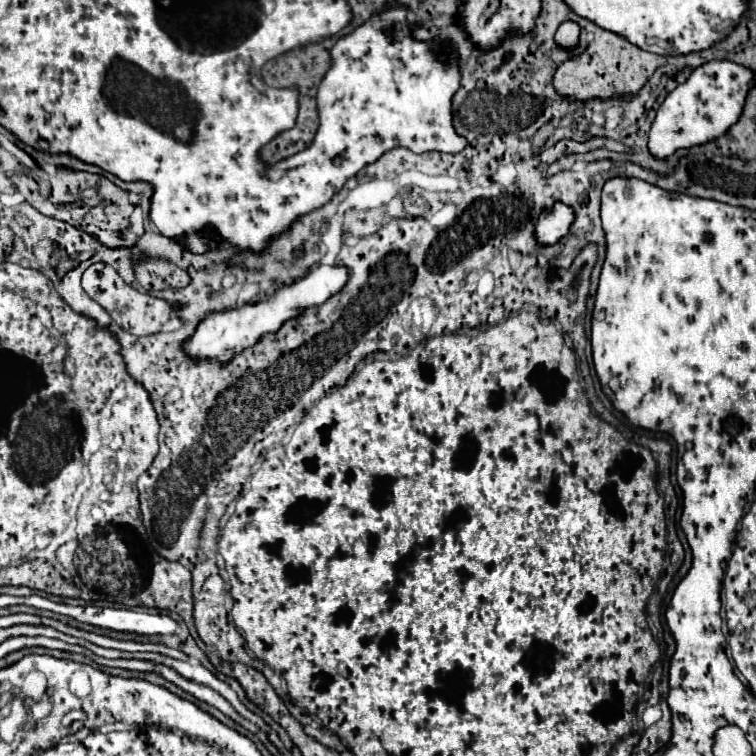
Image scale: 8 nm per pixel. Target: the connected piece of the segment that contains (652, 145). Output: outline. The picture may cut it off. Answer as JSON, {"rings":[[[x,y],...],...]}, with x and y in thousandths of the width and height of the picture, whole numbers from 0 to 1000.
{"rings":[[[938,81],[917,91],[911,104],[903,112],[896,112],[872,142],[858,173],[858,200],[866,208],[880,210],[896,197],[927,192],[956,179],[975,163],[993,110],[996,97],[967,81]]]}

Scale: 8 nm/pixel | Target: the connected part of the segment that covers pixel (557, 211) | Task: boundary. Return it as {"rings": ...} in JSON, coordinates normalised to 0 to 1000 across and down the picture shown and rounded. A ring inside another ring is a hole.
{"rings":[[[734,266],[729,276],[721,276],[708,298],[708,316],[710,324],[737,324],[747,311],[753,311],[753,300],[761,292],[761,279],[755,271],[745,266]]]}

